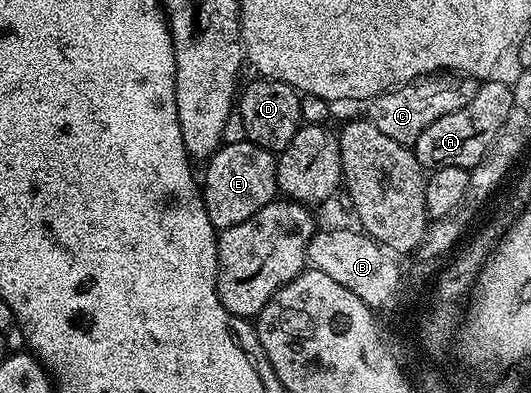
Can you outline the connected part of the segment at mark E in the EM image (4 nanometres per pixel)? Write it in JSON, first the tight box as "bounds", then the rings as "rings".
{"bounds":[201,139,277,231],"rings":[[[245,139],[221,144],[205,165],[201,197],[211,225],[218,231],[245,222],[277,196],[275,154],[269,149],[258,147],[252,141]]]}

